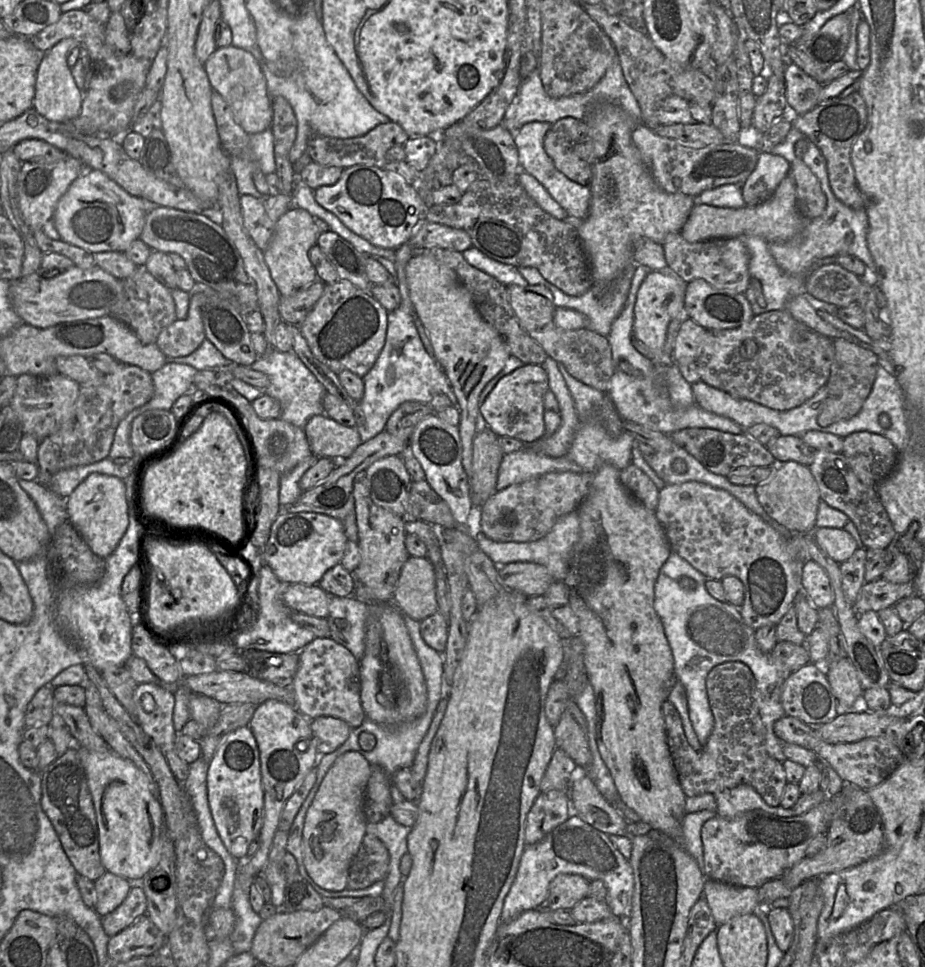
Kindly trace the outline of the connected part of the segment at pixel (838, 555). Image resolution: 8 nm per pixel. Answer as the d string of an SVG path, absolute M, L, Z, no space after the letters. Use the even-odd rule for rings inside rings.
M816 528L814 536L818 544L838 564L847 561L857 550L856 541L844 529Z

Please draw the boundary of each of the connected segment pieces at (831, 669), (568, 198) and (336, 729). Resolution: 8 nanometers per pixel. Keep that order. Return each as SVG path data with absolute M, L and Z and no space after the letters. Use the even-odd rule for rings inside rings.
M848 657L828 663L826 678L832 692L841 706L851 707L863 695L863 689L856 670Z
M533 121L522 126L514 138L518 151L519 164L525 172L537 179L550 196L566 211L568 216L585 220L589 213L591 201L590 188L589 186L583 186L568 179L555 167L551 158L546 154L543 142L551 125L546 122Z
M332 716L310 719L310 726L317 739L317 751L320 755L331 753L341 746L352 729L344 720Z

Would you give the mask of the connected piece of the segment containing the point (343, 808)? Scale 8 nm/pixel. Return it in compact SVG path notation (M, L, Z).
M347 751L343 753L328 769L306 812L302 831L303 862L309 876L325 890L342 891L347 888L351 862L366 834L368 822L363 811L363 797L369 777L370 763L359 752Z

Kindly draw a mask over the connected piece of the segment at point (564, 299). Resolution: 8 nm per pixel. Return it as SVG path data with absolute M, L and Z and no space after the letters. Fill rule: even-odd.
M636 264L628 267L621 277L615 281L603 295L600 294L600 289L598 287L594 287L592 285L588 291L580 296L570 296L565 294L556 286L548 282L540 274L539 270L534 267L520 267L518 268L518 271L529 285L541 285L548 288L553 295L553 303L556 308L569 308L582 313L587 318L587 329L607 338L608 334L610 333L612 323L620 314L627 300L635 269Z

